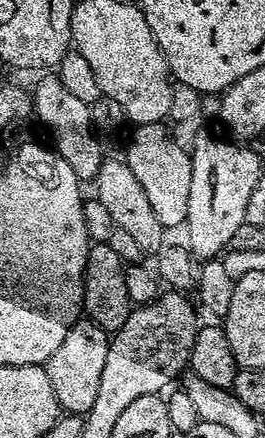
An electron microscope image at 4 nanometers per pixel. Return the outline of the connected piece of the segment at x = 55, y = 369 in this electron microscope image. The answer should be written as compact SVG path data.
M85 316L79 317L72 328L68 328L68 336L64 336L60 348L56 348L56 352L52 352L50 359L45 362L44 369L52 384L52 392L56 392L58 405L67 415L85 416L92 408L100 389L104 363L108 361L110 340L111 335L107 330Z

